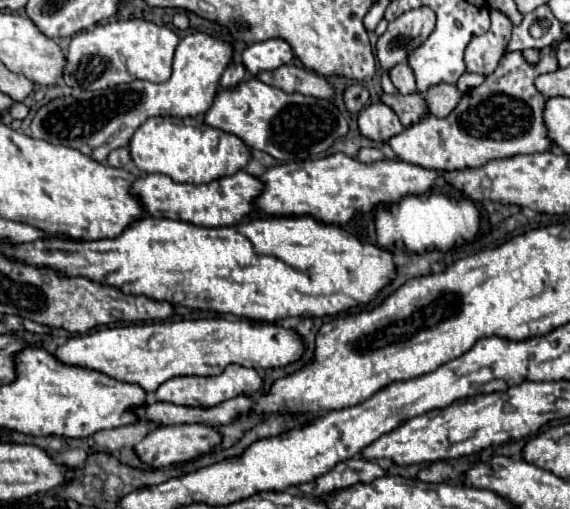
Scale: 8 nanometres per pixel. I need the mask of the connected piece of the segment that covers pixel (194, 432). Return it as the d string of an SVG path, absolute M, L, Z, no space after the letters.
M183 423L183 425L165 425L155 431L151 431L139 445L135 445L137 455L151 467L169 467L175 463L191 461L199 455L211 453L215 447L219 447L223 441L223 435L205 423Z

